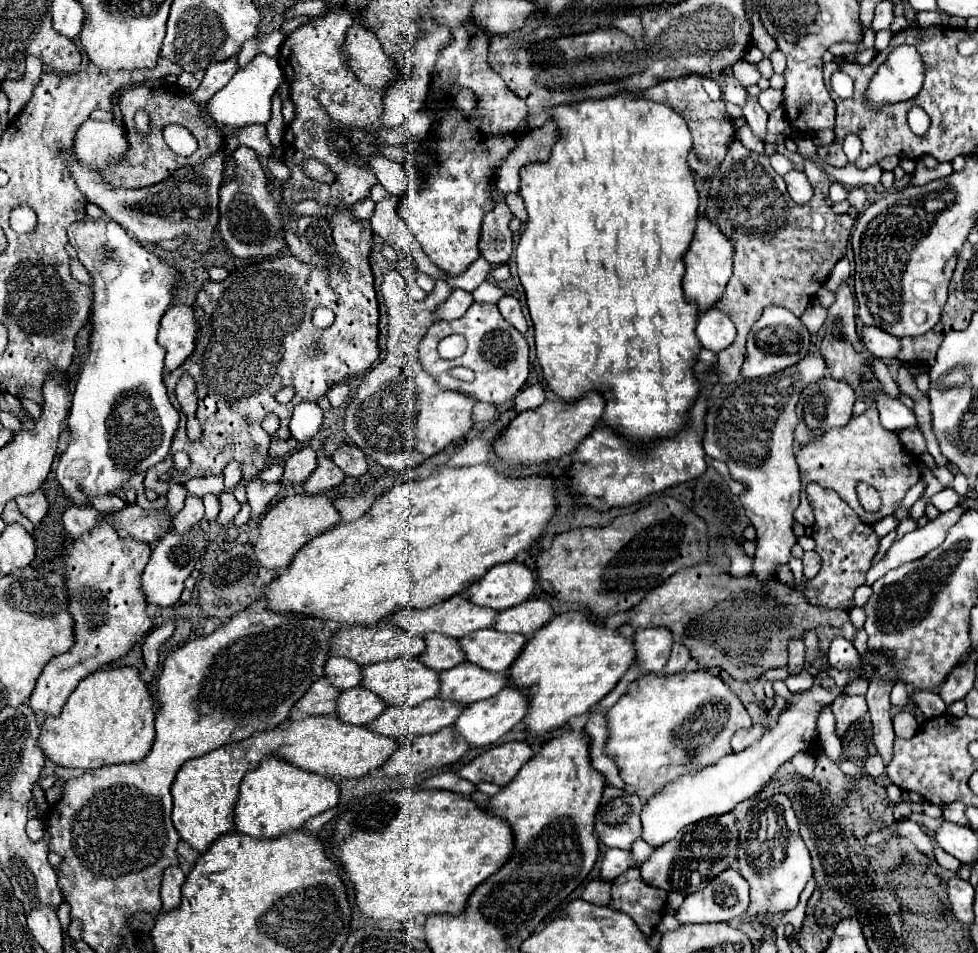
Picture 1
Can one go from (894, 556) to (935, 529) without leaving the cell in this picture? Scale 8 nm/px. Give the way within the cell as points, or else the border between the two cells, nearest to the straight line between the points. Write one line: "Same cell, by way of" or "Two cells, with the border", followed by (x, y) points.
Same cell, by way of (914, 538)

